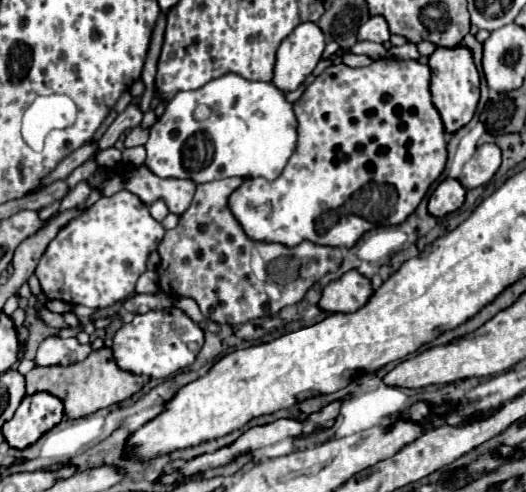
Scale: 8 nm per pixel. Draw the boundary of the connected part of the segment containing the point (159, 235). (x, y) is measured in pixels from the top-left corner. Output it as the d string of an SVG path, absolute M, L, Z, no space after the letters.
M119 191L113 197L101 197L95 205L91 205L85 213L69 221L57 237L49 243L47 251L43 253L35 273L39 277L41 289L49 299L61 299L71 305L85 305L91 309L111 307L113 303L125 301L133 295L135 283L139 275L145 271L145 263L151 251L157 249L159 241L163 239L165 229L159 221L149 215L149 207L139 201L129 191Z

